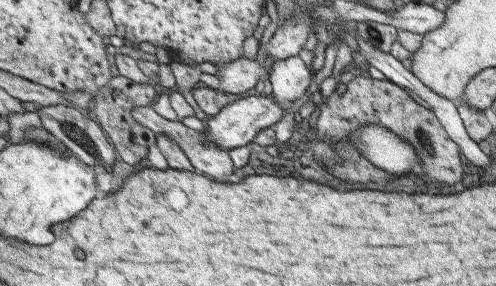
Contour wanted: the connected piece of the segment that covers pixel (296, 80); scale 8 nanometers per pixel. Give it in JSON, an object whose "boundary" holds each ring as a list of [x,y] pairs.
{"boundary":[[[293,56],[282,60],[271,60],[273,96],[282,107],[291,108],[293,101],[301,99],[311,85],[313,73],[301,57]]]}

